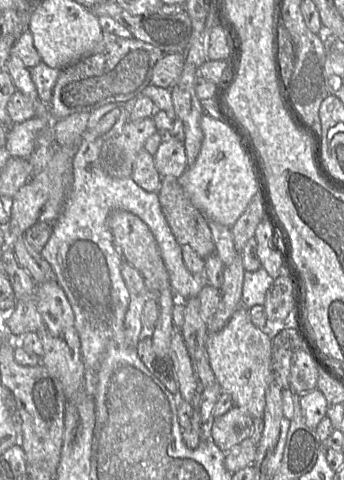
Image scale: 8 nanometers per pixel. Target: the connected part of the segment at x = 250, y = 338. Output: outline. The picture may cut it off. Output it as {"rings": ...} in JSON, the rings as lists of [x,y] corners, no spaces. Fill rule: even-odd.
{"rings":[[[240,305],[226,326],[217,333],[208,333],[206,350],[209,364],[221,392],[232,396],[234,405],[245,410],[253,419],[263,417],[266,388],[272,366],[272,334],[253,325],[249,309]]]}

